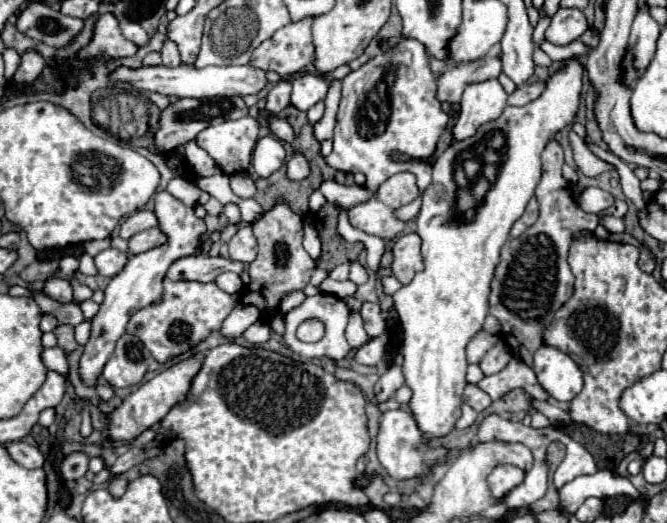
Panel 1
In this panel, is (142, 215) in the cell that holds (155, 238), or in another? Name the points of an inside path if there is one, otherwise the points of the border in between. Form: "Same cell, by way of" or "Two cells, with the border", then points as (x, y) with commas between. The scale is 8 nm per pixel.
Two cells, with the border (128, 241), (135, 234), (158, 225)

